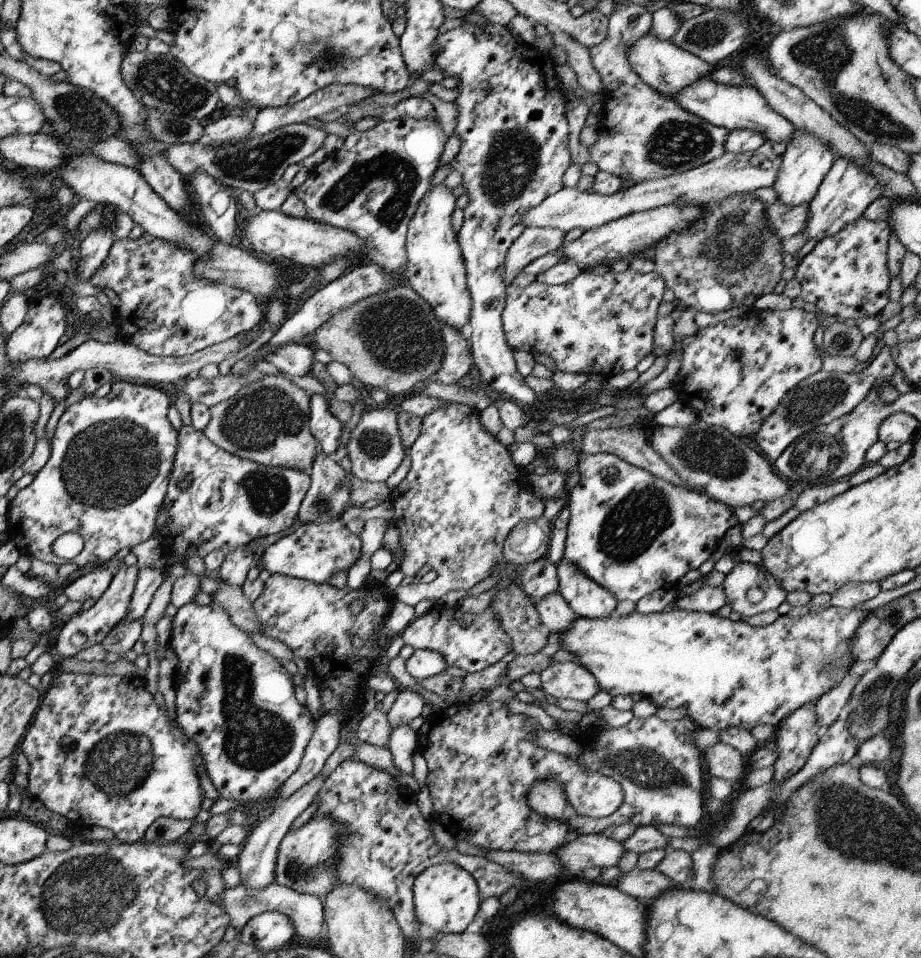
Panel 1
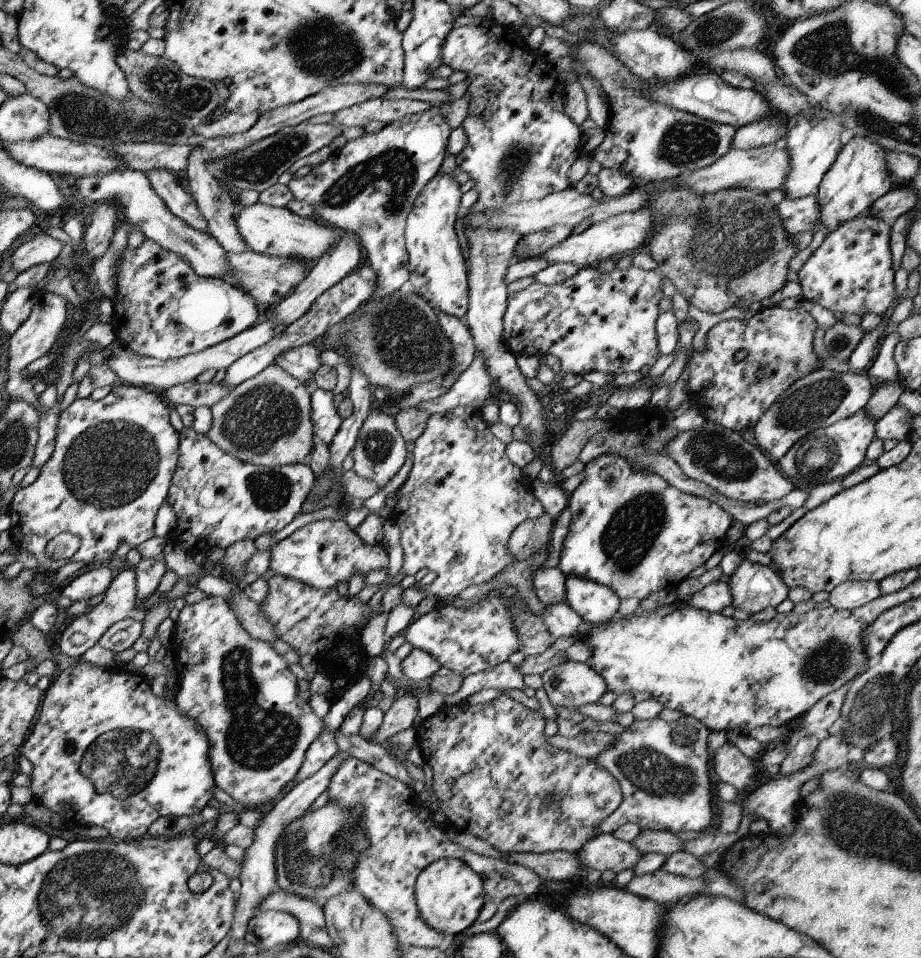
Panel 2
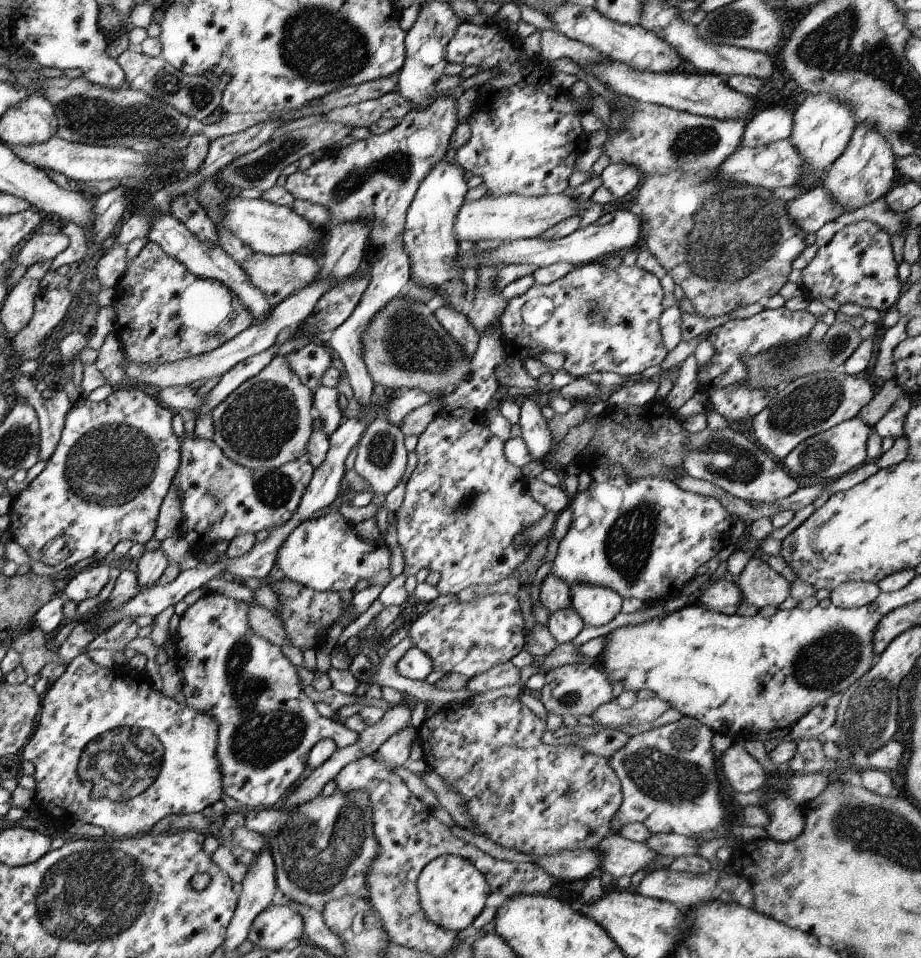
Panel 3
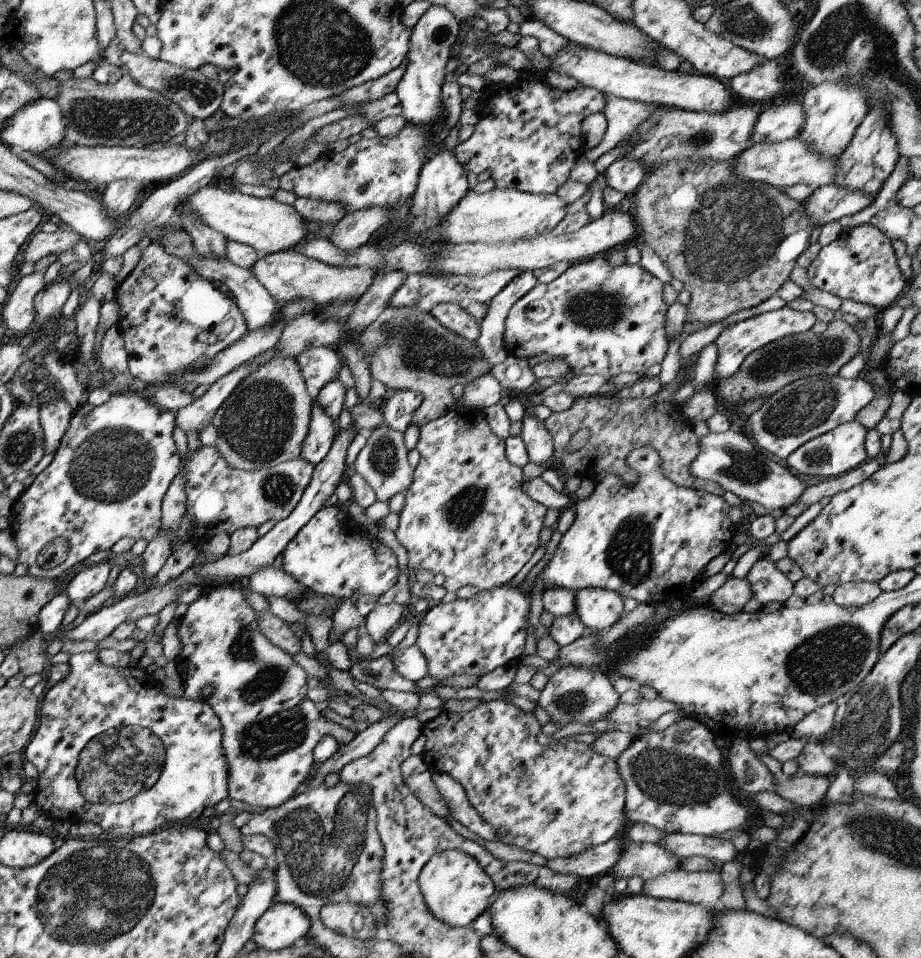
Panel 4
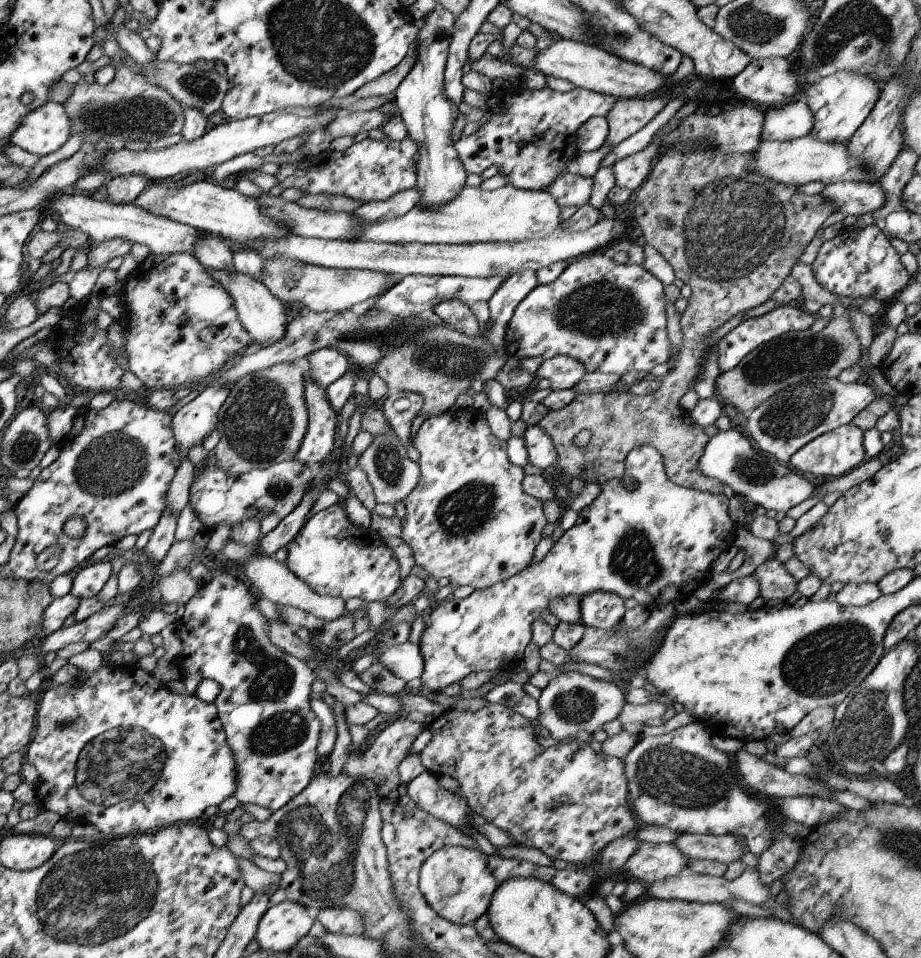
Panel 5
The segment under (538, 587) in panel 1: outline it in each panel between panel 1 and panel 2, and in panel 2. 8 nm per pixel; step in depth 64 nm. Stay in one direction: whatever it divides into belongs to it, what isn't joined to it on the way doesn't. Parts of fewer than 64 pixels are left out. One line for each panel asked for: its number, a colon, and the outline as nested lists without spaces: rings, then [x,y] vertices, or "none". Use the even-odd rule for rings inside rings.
2: [[[539,568],[533,574],[533,588],[539,602],[549,608],[555,604],[567,602],[565,598],[565,580],[557,568]]]

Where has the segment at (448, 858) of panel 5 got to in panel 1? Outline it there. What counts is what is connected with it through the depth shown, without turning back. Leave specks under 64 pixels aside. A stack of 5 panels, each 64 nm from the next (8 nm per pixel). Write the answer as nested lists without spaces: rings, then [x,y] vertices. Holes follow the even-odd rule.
[[[443,862],[425,868],[413,884],[413,906],[415,918],[421,926],[427,926],[443,936],[461,934],[477,916],[481,904],[477,880],[457,864]]]

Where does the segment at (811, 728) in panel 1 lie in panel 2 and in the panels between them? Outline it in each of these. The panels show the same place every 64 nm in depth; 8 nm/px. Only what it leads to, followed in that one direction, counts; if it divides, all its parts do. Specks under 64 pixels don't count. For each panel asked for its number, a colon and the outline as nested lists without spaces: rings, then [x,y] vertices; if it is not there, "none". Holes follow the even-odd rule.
2: [[[797,730],[783,744],[787,744],[787,750],[789,752],[787,752],[785,760],[781,762],[779,776],[791,776],[791,774],[797,774],[797,772],[807,770],[807,766],[813,764],[815,750],[819,746],[819,738],[805,736],[801,730]]]

